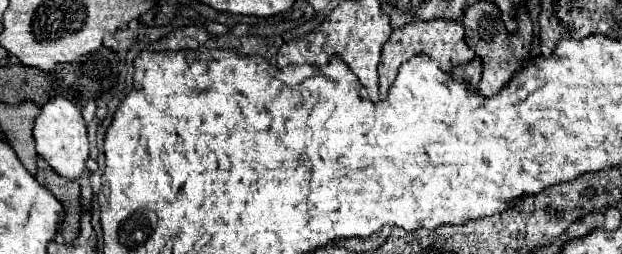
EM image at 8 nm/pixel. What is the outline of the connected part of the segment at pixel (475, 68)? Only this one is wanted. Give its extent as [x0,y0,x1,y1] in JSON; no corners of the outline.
[451,57,483,91]

